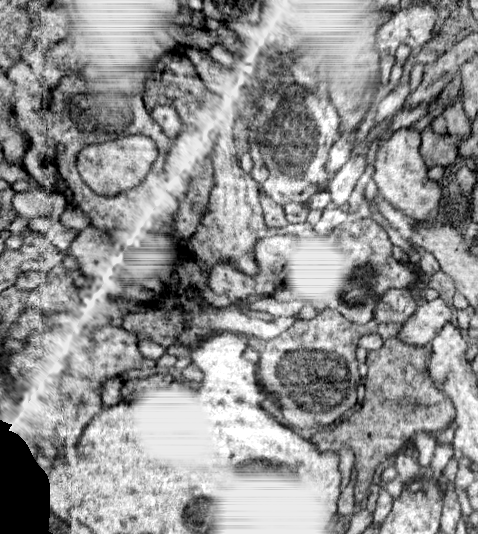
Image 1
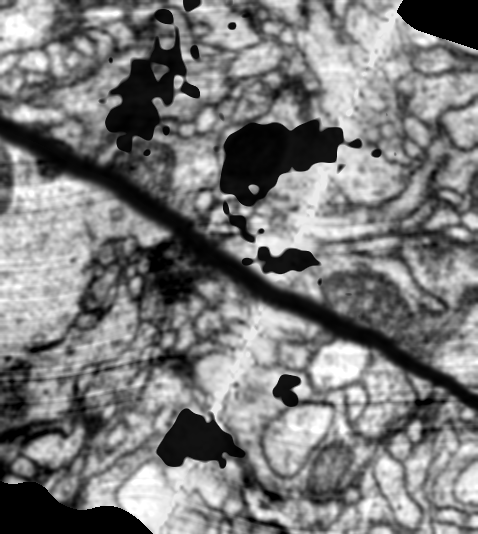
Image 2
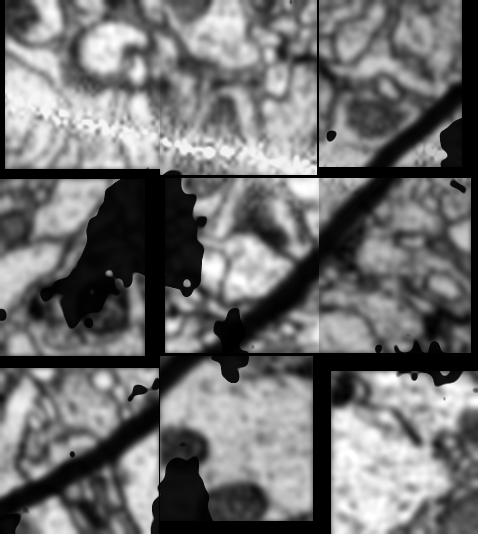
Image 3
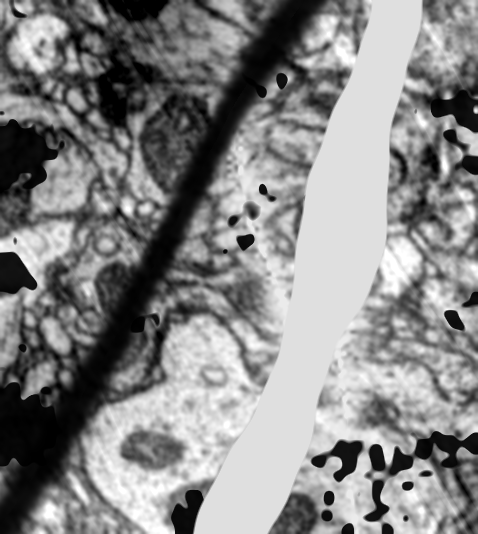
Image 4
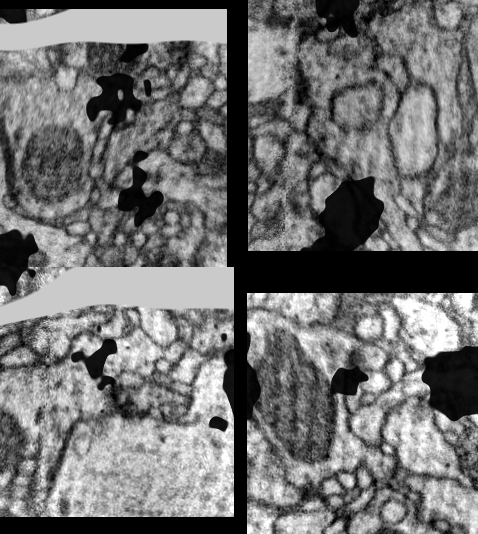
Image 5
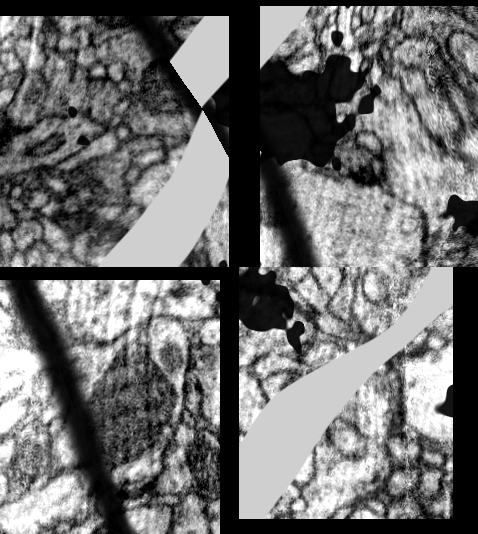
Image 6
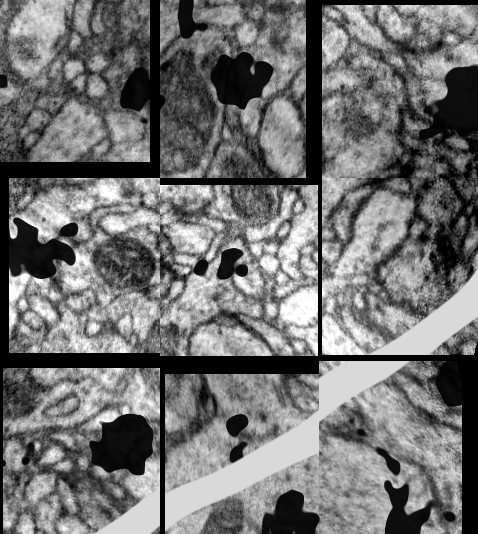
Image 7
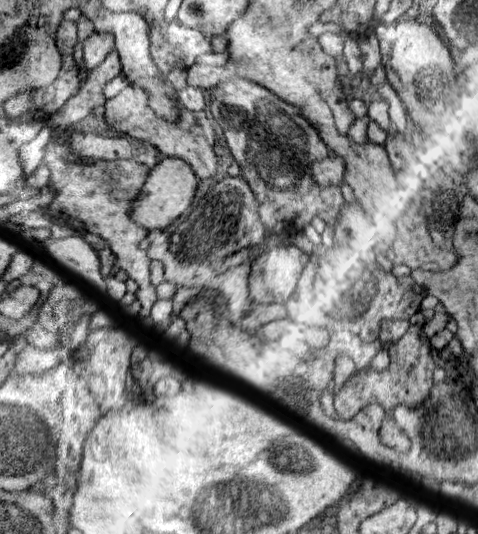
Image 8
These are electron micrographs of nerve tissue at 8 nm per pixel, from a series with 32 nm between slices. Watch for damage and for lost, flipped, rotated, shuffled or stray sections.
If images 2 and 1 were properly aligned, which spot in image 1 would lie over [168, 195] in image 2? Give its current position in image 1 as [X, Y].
[309, 347]

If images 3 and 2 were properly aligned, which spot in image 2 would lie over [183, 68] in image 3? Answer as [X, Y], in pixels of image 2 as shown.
[463, 283]

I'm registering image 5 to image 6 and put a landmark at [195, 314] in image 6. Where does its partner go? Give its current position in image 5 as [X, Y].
[465, 3]

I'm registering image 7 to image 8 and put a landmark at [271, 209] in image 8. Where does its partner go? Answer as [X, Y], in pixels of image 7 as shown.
[205, 193]

